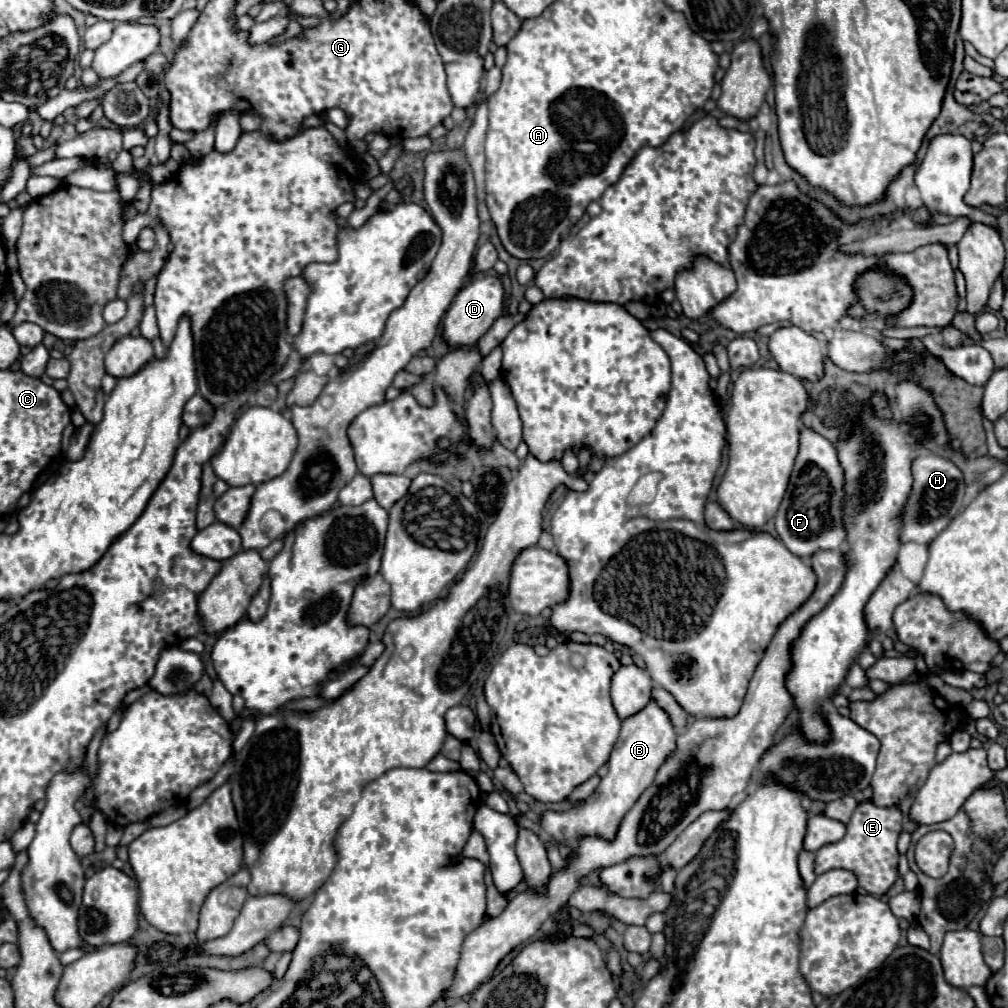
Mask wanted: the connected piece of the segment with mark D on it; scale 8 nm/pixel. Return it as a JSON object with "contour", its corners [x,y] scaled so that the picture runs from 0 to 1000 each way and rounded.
{"contour":[[[477,273],[473,277],[469,277],[463,285],[459,285],[445,309],[441,311],[439,322],[441,322],[441,336],[447,344],[455,344],[455,342],[465,342],[465,340],[473,340],[477,332],[481,332],[485,328],[485,324],[489,322],[489,318],[493,314],[499,313],[499,303],[501,303],[501,285],[495,273]]]}

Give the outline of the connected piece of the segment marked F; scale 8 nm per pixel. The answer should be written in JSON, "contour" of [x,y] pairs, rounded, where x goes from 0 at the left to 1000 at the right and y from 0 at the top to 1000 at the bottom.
{"contour":[[[795,424],[793,428],[793,449],[787,461],[787,469],[783,475],[781,489],[773,501],[771,513],[769,513],[769,525],[775,533],[775,537],[781,541],[781,545],[793,553],[803,553],[809,549],[809,545],[830,545],[836,541],[836,507],[832,505],[836,501],[836,465],[830,455],[830,447],[822,436],[807,428],[805,424]]]}

